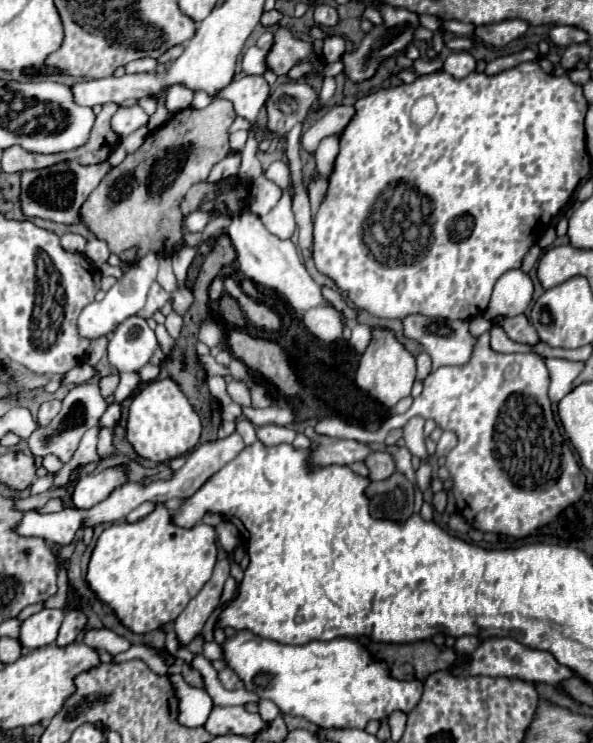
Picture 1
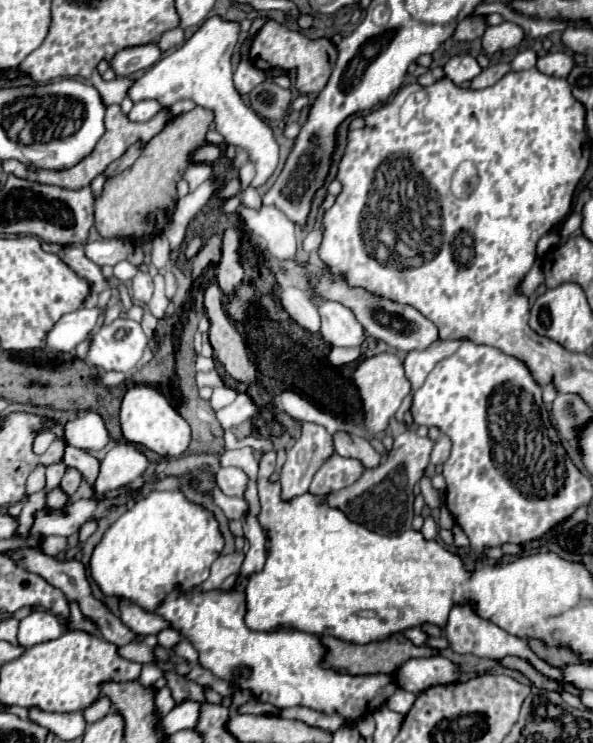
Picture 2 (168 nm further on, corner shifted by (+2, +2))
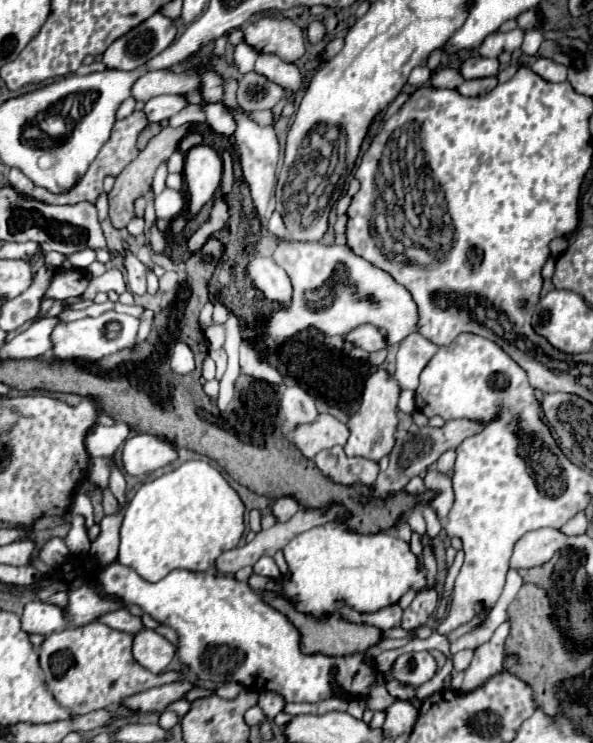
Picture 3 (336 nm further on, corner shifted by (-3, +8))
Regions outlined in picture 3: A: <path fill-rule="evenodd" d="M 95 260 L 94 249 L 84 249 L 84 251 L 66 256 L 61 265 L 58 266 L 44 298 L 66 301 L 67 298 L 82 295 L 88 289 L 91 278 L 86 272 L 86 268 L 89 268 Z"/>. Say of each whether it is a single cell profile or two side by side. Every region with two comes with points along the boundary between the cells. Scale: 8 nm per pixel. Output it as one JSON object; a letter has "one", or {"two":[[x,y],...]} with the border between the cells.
{"A":{"two":[[58,270],[72,270],[74,268],[85,270]]}}

